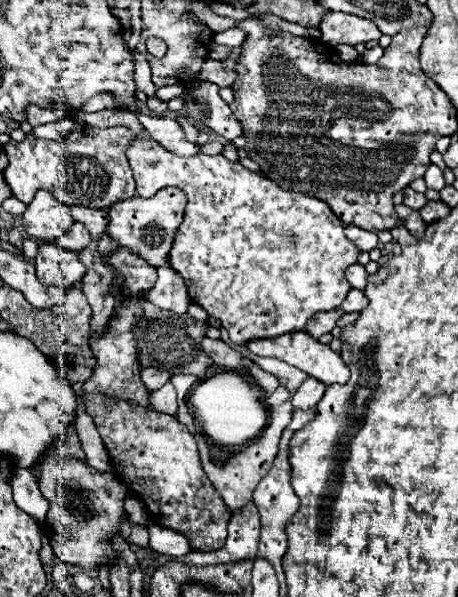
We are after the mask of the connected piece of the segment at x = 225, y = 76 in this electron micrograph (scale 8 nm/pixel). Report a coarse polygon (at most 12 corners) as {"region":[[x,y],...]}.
{"region":[[212,59],[202,63],[200,81],[230,87],[238,75],[232,67]]}

